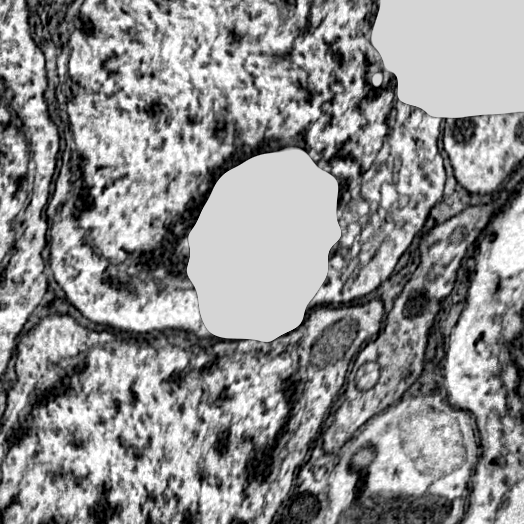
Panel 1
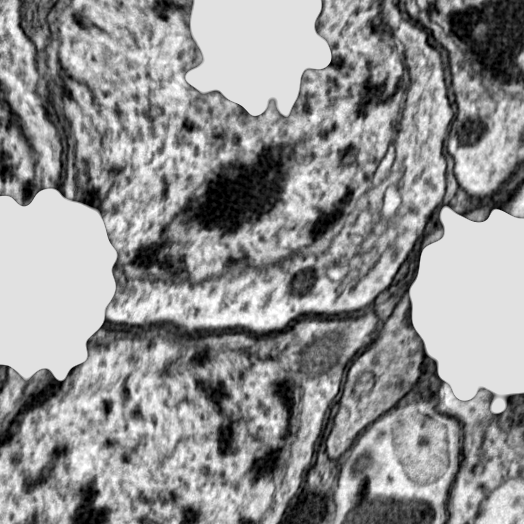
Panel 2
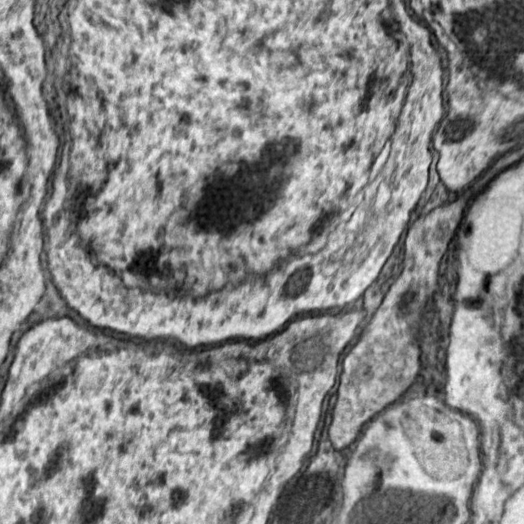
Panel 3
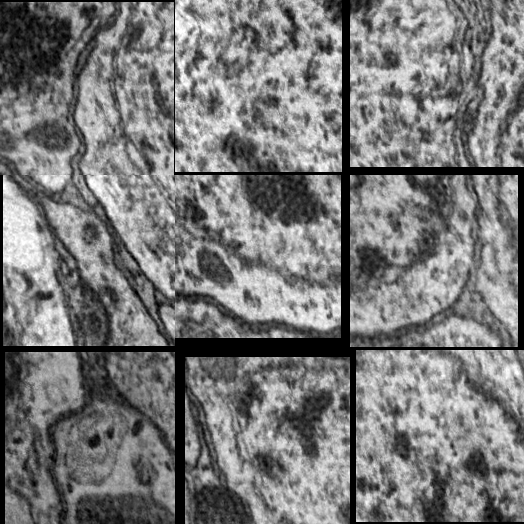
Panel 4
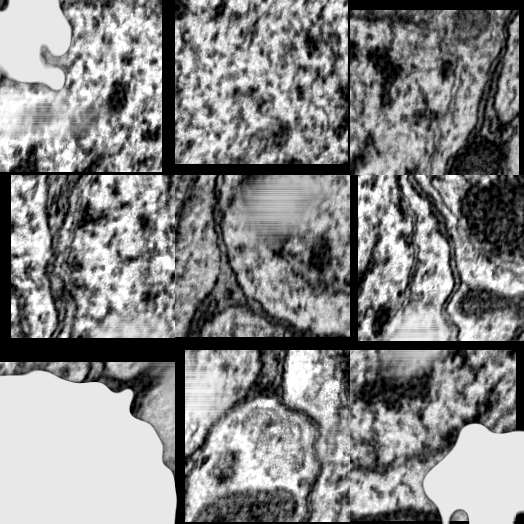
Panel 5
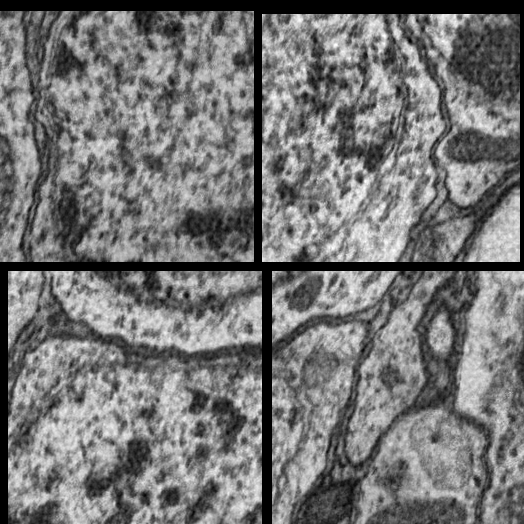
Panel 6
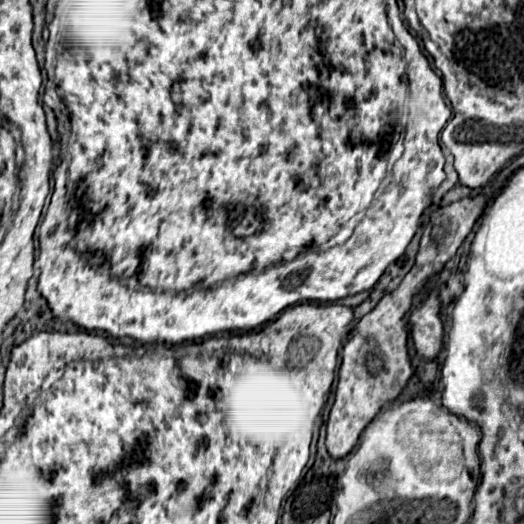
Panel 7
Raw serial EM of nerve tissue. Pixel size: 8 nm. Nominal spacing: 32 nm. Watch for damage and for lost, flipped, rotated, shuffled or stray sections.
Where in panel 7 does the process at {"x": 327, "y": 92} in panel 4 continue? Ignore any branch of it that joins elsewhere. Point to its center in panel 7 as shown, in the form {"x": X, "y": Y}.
{"x": 234, "y": 96}

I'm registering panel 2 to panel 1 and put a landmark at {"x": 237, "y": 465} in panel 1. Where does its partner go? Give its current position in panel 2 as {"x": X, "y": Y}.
{"x": 243, "y": 465}

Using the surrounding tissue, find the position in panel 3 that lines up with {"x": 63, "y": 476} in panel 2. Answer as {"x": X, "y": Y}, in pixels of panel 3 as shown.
{"x": 67, "y": 471}

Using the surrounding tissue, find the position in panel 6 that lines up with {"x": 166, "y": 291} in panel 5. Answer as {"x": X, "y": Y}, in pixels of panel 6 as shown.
{"x": 138, "y": 145}

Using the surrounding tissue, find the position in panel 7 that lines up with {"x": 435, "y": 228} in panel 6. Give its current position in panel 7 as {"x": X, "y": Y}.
{"x": 445, "y": 211}

